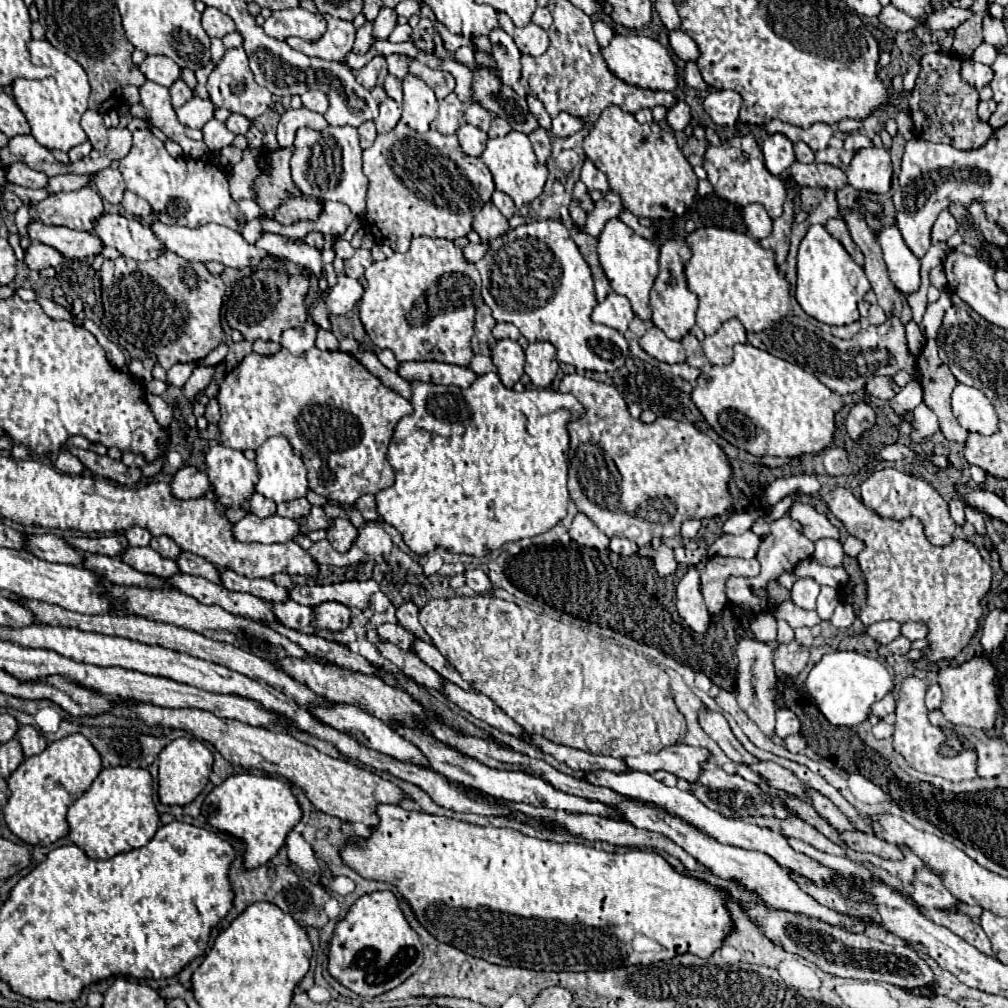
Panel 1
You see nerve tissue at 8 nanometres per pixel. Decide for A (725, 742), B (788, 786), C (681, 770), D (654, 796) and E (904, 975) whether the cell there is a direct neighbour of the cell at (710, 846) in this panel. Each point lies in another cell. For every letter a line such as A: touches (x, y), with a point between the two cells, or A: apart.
A: apart
B: apart
C: apart
D: touches (708, 834)
E: touches (818, 918)

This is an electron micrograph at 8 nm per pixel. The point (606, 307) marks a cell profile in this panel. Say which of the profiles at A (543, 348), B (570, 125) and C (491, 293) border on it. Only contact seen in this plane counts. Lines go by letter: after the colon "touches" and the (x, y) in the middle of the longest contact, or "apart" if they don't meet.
A: apart
B: apart
C: touches (601, 323)

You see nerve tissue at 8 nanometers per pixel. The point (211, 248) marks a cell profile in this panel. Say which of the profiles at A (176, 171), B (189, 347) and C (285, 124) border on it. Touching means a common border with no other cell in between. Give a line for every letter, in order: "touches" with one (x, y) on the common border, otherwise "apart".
A: touches (198, 226)
B: touches (183, 257)
C: apart

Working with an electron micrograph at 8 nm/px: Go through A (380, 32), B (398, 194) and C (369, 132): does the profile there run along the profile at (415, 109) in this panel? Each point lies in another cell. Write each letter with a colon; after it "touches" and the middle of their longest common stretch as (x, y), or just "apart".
A: apart
B: touches (414, 128)
C: apart

